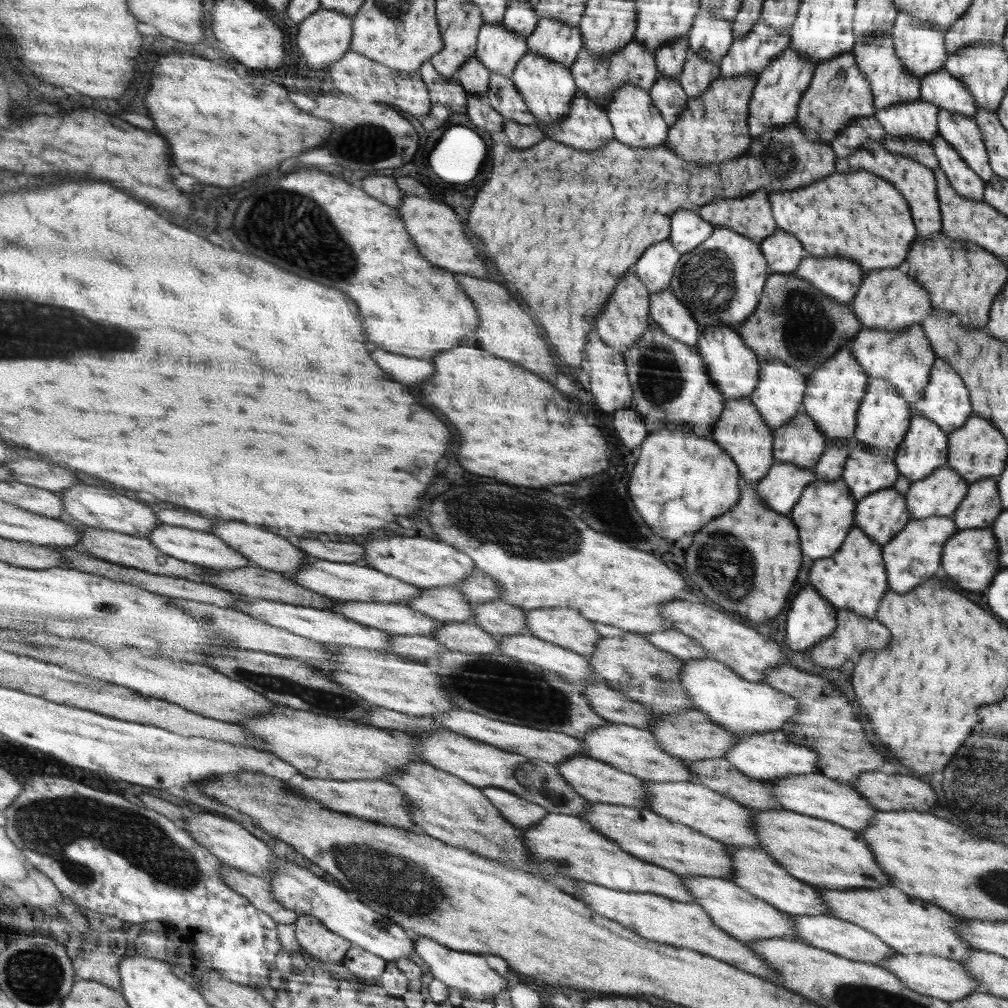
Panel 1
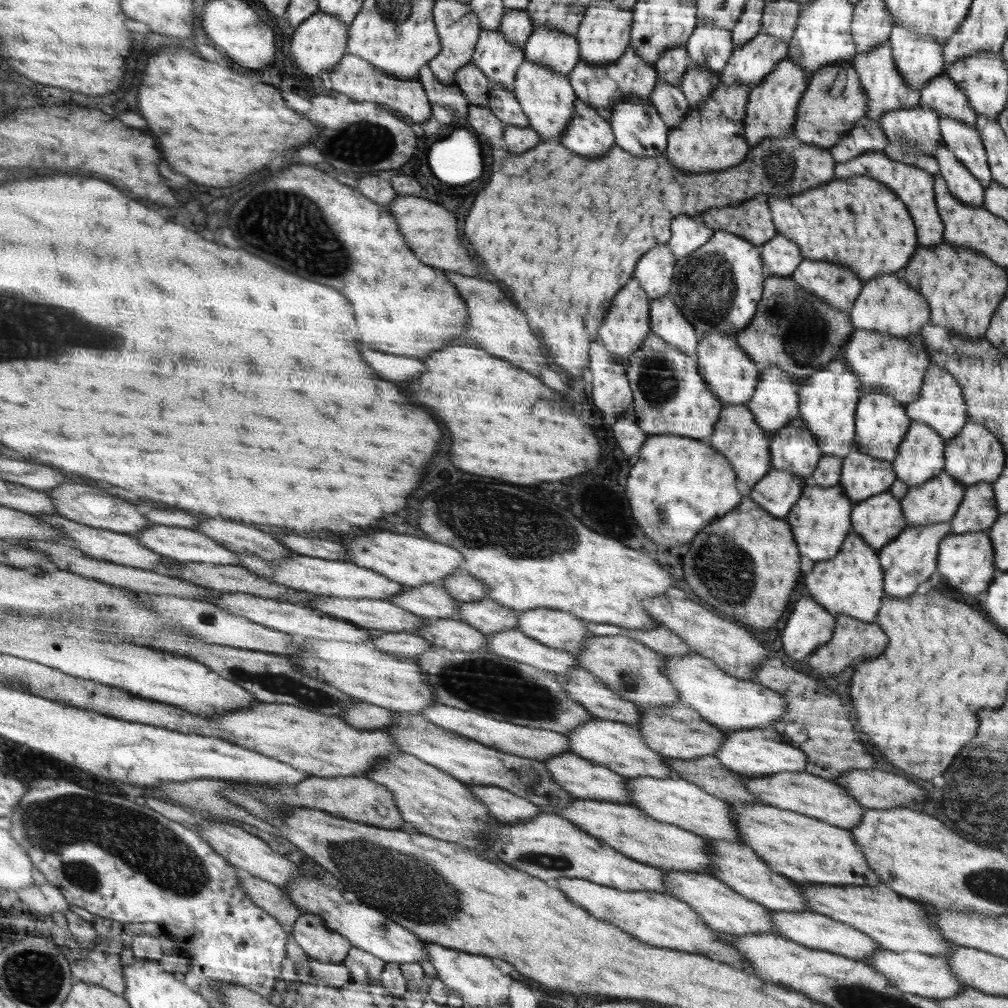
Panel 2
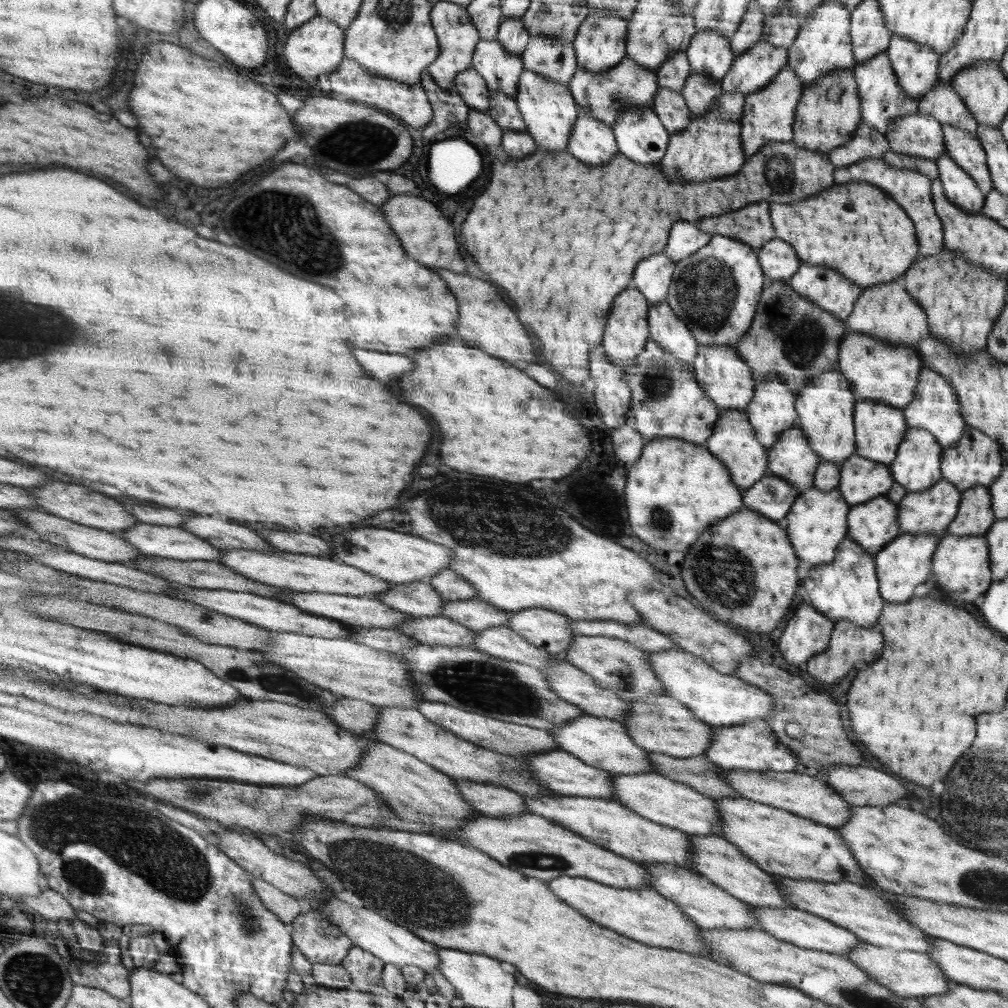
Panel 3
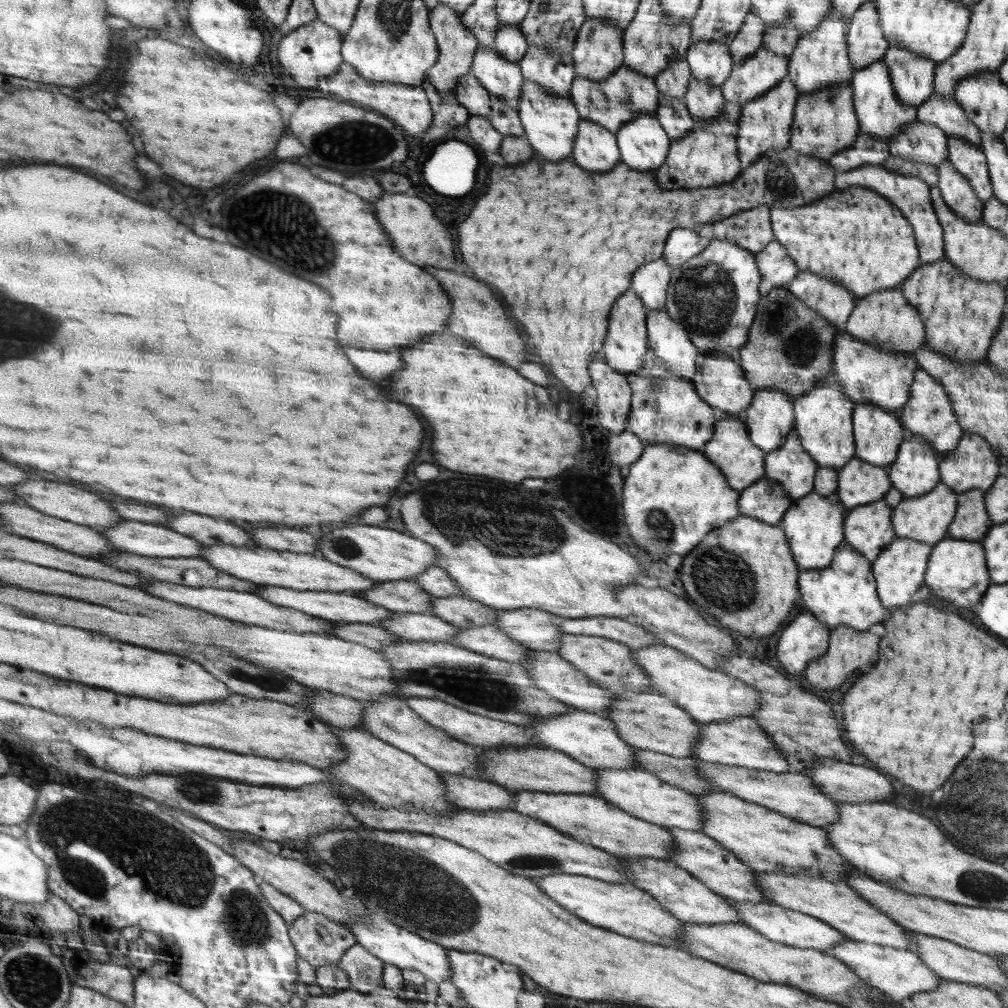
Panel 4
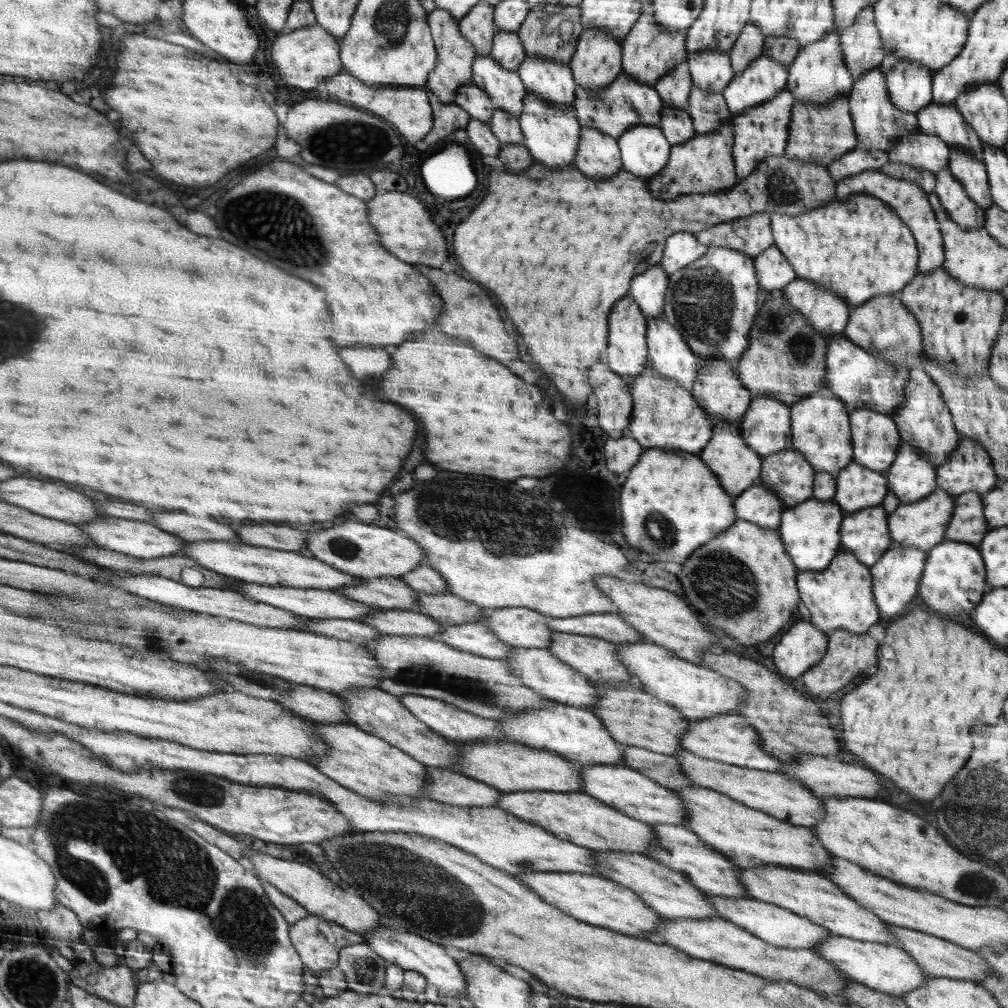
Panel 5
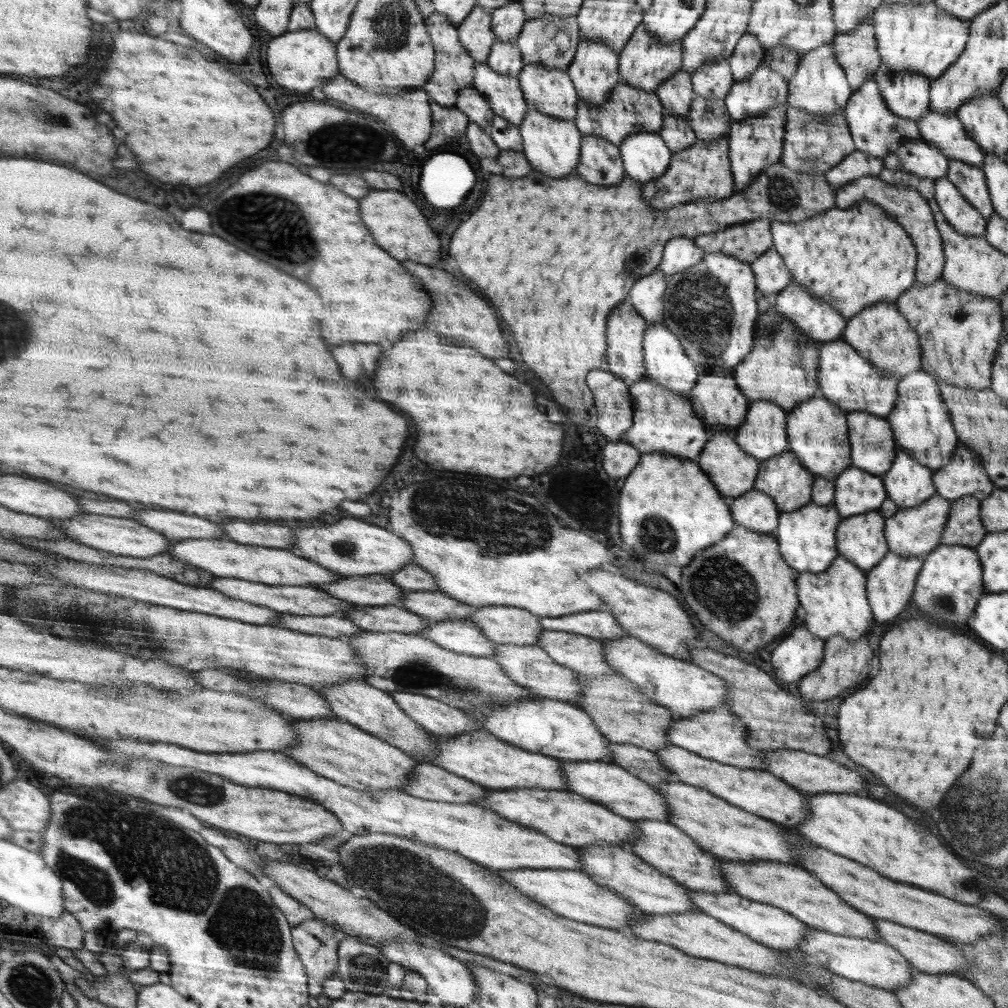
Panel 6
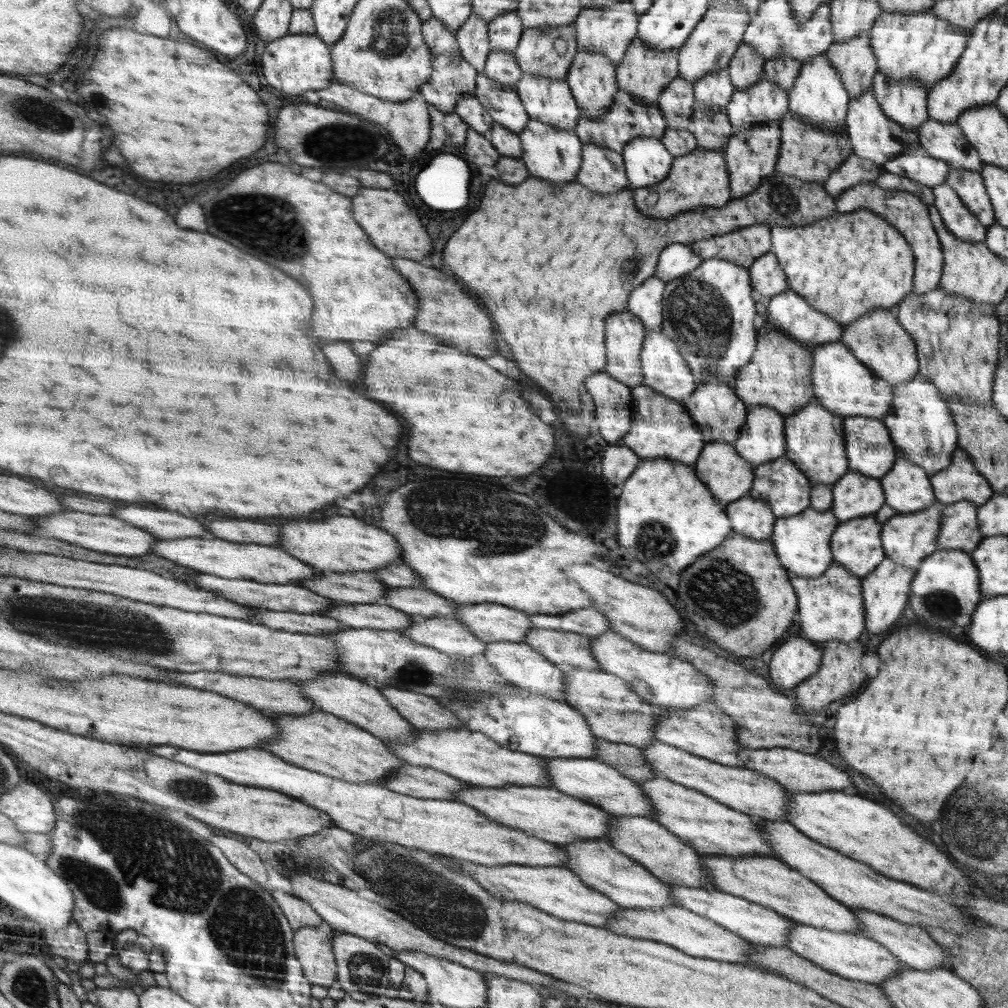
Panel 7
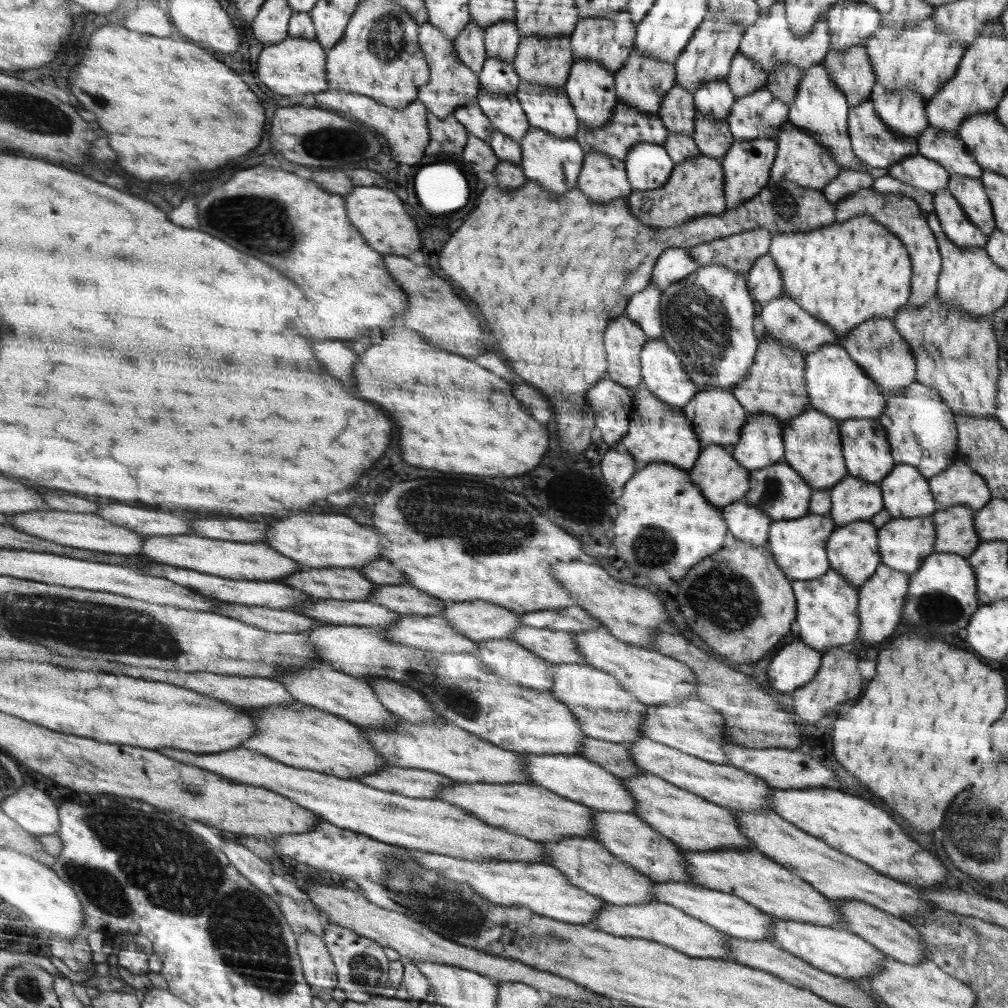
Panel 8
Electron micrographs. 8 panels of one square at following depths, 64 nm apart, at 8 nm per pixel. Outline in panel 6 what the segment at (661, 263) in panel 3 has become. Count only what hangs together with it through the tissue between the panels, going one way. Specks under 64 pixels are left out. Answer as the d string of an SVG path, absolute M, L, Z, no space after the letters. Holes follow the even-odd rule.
M658 268L650 276L642 277L634 283L630 291L630 304L645 318L648 325L664 321L664 296L668 291L668 281Z

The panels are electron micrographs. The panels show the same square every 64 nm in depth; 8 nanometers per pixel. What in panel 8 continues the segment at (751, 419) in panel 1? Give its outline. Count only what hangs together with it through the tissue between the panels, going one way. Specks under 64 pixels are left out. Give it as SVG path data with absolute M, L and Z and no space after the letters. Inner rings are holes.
M708 445L692 470L688 470L693 481L701 488L705 497L714 506L724 509L733 502L744 499L750 489L750 472L732 454L732 450L718 445Z

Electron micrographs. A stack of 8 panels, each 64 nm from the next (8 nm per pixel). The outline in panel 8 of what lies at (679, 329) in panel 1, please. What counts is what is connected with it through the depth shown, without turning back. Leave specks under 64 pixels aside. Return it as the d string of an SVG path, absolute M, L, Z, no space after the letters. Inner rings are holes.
M664 337L648 339L648 344L641 350L640 359L641 373L644 378L642 387L648 389L662 402L682 409L698 393L698 386L694 384L693 379L687 374L681 359L678 358L678 354L674 352Z

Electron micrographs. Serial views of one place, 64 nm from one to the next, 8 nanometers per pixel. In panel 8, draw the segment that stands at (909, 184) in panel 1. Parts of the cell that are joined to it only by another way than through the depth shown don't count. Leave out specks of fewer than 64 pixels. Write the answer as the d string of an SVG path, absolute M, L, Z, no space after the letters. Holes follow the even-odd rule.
M863 188L852 196L846 196L836 204L836 221L844 222L846 218L862 215L870 215L879 223L882 223L891 233L894 233L906 246L911 256L913 266L913 278L909 304L913 307L925 305L937 294L938 277L941 272L941 254L939 246L932 230L929 227L928 216L923 213L918 204L910 198L902 198L896 194L878 194L872 188Z

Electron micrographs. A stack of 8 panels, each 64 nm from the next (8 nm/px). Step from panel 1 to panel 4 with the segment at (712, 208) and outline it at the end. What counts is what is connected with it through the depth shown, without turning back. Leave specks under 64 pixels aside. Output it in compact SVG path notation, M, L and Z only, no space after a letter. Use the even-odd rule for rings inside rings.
M768 206L754 207L724 220L702 225L698 228L698 234L710 241L726 239L739 247L744 247L755 256L776 237Z

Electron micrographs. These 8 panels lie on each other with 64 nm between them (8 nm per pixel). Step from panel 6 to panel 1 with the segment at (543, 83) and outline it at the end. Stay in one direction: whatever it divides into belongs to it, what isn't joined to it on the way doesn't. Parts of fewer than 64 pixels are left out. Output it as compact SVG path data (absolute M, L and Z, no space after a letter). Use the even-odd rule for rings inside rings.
M555 18L539 19L532 34L525 39L527 48L534 54L544 55L569 69L572 69L573 62L584 46L578 27Z

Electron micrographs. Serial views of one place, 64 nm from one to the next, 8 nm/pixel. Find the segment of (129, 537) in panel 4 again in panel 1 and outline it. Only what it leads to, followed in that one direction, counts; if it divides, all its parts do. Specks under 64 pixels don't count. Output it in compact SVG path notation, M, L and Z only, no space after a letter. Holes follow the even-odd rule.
M163 524L162 528L152 534L152 538L156 546L162 546L162 550L166 550L166 554L174 554L176 558L182 558L186 562L216 568L248 566L248 560L230 544L226 546L226 542L216 534Z

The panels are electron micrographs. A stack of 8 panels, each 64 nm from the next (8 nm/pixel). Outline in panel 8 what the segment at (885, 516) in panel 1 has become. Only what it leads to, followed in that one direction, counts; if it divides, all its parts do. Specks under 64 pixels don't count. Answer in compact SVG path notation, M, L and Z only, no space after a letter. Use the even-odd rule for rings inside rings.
M854 521L836 527L835 532L829 537L827 550L831 568L842 573L843 577L858 589L873 576L881 564L879 531L870 521Z

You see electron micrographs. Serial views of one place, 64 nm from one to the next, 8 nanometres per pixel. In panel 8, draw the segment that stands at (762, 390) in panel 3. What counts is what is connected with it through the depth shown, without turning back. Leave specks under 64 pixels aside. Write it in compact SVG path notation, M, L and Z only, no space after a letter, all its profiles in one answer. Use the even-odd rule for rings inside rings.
M770 414L750 415L740 440L731 450L734 458L750 473L784 459L784 426Z

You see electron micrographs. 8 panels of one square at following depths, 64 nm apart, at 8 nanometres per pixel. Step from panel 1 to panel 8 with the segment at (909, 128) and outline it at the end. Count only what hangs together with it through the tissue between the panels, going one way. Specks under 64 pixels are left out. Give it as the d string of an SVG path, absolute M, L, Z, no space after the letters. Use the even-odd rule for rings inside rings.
M919 152L904 158L904 162L898 162L894 166L890 166L887 172L894 178L922 188L932 195L940 189L947 188L950 176L938 162L932 162L932 160L924 158Z

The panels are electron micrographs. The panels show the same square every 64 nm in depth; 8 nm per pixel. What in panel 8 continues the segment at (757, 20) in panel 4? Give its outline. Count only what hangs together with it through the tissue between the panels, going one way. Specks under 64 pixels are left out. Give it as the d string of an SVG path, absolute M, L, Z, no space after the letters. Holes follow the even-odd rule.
M740 52L733 58L732 68L726 79L735 98L752 94L767 84L767 74L760 65Z

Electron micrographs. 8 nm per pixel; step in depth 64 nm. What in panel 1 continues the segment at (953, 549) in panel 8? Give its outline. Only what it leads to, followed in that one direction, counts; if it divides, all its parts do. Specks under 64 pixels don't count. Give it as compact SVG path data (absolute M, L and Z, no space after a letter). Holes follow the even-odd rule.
M985 478L970 484L970 492L952 514L958 532L966 529L986 529L1003 512L997 479Z

